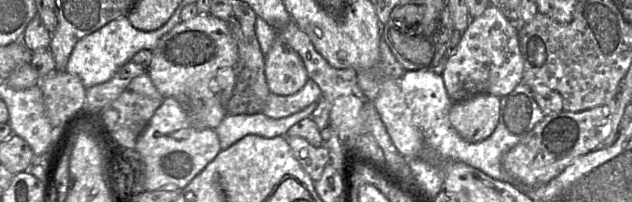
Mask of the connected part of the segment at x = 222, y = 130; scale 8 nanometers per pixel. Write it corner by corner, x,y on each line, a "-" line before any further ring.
318,102
291,116
273,119
262,113
254,115
227,114
214,130
218,135
221,150
225,150
247,135
264,138
287,136
288,130
303,119
311,118

